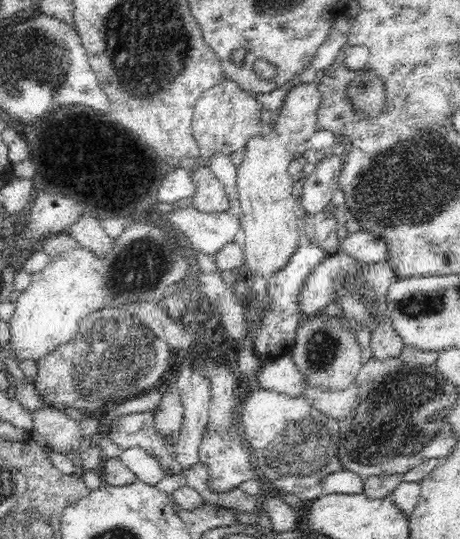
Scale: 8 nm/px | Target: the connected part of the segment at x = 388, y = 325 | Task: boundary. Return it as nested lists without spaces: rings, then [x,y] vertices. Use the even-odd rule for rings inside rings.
[[[390,312],[384,316],[383,322],[380,322],[378,328],[374,330],[370,347],[372,349],[372,360],[396,358],[402,353],[405,345],[403,339],[393,328]]]

